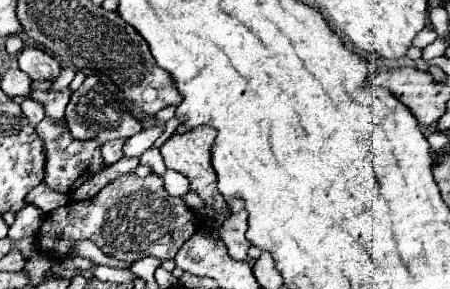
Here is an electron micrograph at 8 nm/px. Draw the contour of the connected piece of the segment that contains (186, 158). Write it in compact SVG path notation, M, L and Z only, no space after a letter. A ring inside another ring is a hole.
M198 126L194 130L188 130L184 134L174 134L170 136L164 146L160 148L162 156L164 156L164 162L168 168L176 170L176 172L182 172L188 176L190 180L190 188L198 192L198 196L210 206L214 208L216 212L222 212L226 214L228 212L228 202L224 200L224 196L220 196L218 188L216 188L216 172L210 164L210 148L212 148L212 142L216 138L216 130L210 128L210 126Z

